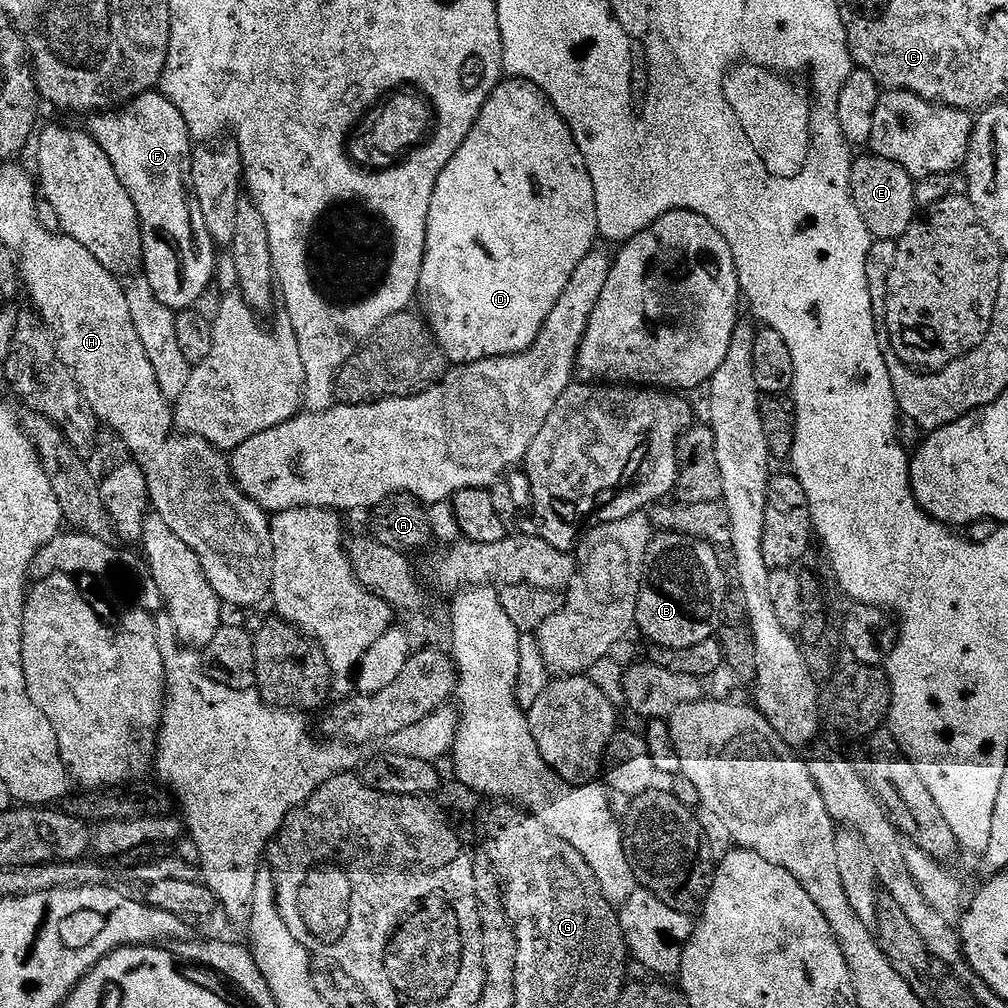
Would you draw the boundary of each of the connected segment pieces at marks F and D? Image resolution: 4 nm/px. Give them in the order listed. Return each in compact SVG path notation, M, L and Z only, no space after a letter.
M153 90L138 96L130 104L119 110L109 110L96 114L86 125L86 131L92 136L102 150L106 150L106 158L114 166L114 174L118 174L118 182L130 194L134 206L138 210L140 229L144 235L143 275L150 282L150 290L154 290L154 298L162 302L162 306L179 313L184 309L195 309L196 304L204 296L208 287L212 288L216 274L216 258L218 248L207 232L206 219L202 216L202 207L192 189L192 157L194 141L188 133L186 118L164 97L163 92Z
M515 78L505 79L492 92L492 97L484 103L480 116L472 133L464 139L463 146L457 150L456 157L446 166L440 175L428 219L428 234L426 238L426 258L420 275L419 295L424 295L424 304L428 307L426 319L428 326L439 333L439 341L446 352L456 357L456 360L466 364L477 364L480 360L493 360L499 356L517 356L527 352L535 343L548 316L572 281L572 275L586 258L597 247L598 214L596 213L596 195L594 182L588 173L586 162L578 150L578 142L574 142L568 123L558 114L558 110L548 101L547 94L528 80Z

